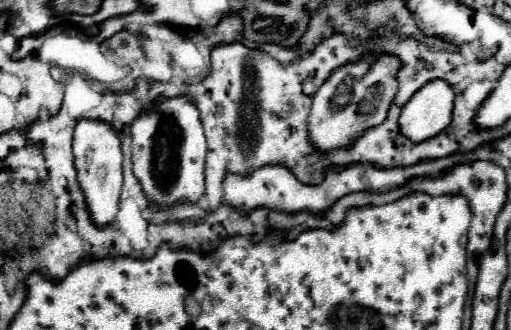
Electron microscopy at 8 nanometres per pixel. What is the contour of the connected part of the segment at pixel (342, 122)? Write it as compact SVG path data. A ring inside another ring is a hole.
M371 54L355 64L337 68L313 96L311 112L307 118L309 144L319 152L347 148L357 138L361 138L365 130L379 126L387 118L387 110L397 94L399 68L401 68L399 58L389 54L381 56Z

